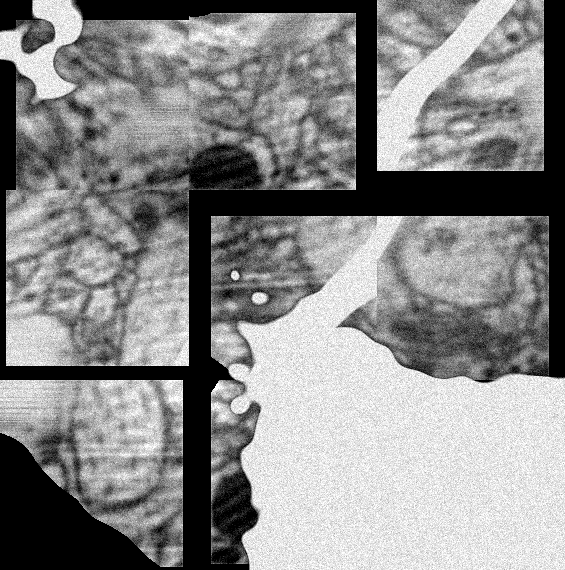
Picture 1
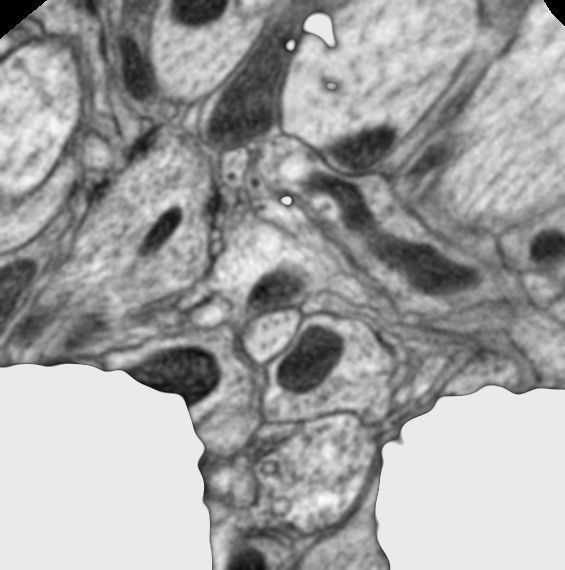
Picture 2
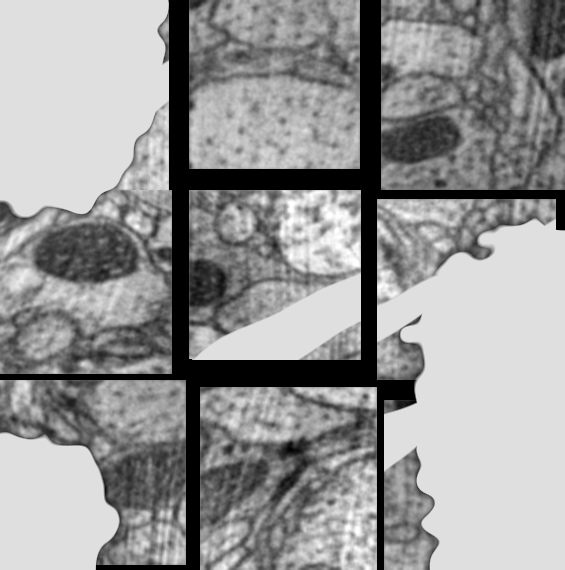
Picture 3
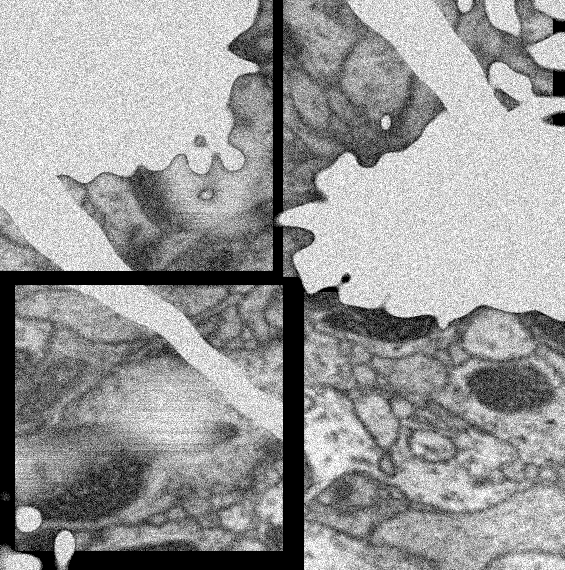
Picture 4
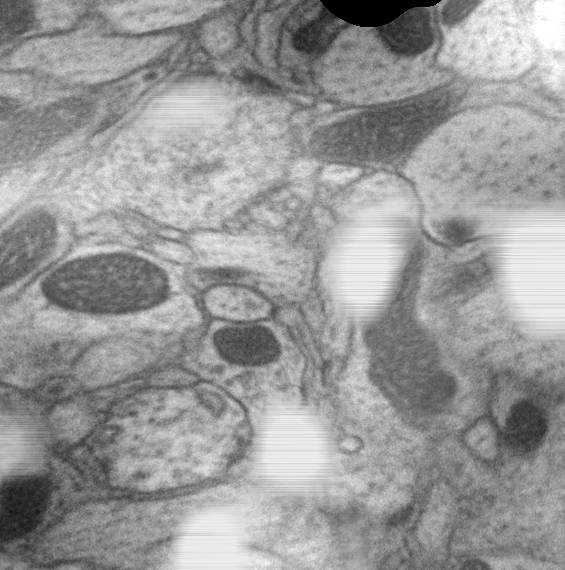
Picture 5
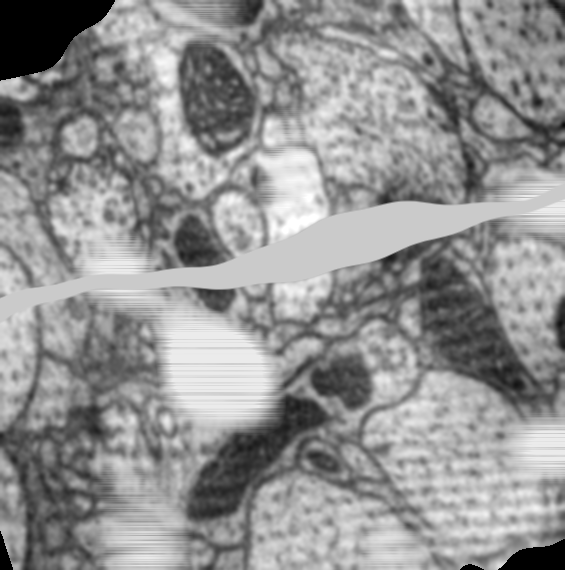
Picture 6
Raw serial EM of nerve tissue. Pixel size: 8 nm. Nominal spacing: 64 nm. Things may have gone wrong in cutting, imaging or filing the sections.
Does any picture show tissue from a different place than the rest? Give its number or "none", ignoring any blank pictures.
1

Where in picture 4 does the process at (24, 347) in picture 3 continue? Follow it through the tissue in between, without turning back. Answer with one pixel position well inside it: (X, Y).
(420, 375)

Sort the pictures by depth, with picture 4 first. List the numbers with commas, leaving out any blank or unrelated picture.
4, 2, 5, 6, 3

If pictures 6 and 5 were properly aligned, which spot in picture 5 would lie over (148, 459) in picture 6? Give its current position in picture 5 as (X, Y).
(378, 471)

